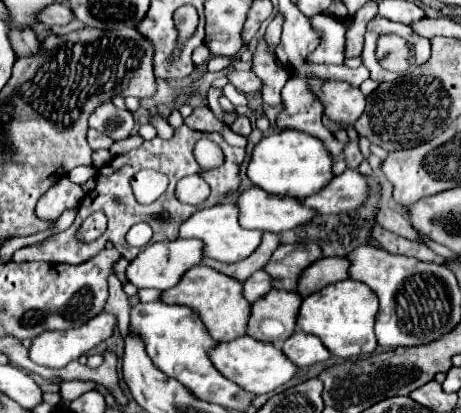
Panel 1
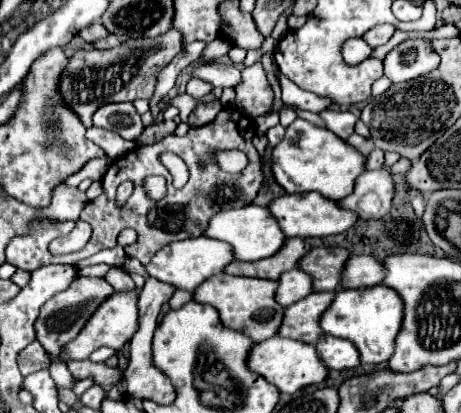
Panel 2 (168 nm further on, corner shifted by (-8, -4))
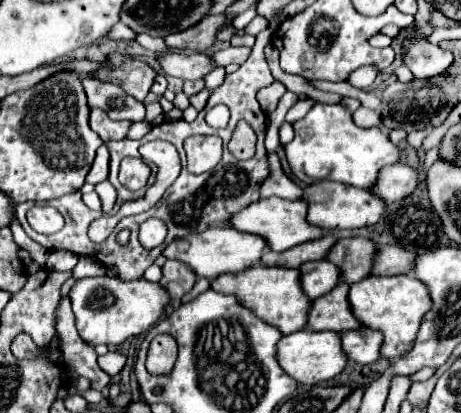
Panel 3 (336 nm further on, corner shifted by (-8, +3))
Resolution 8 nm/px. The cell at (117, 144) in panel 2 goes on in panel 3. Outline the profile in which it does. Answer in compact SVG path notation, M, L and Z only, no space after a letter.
M96 107L90 109L90 129L94 133L98 133L98 137L102 141L124 139L130 125L132 125L130 121L114 121L114 119L110 119L102 109L96 109Z

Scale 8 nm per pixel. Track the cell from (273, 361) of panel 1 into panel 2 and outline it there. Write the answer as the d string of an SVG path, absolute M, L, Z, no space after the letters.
M280 336L254 344L252 350L248 352L246 366L254 374L262 376L272 386L276 386L278 392L282 392L282 394L294 394L296 390L302 390L310 384L320 384L320 382L324 382L324 378L328 374L328 370L324 370L324 364L318 360L318 352L314 346L302 344L302 342L296 342L290 338L280 338Z

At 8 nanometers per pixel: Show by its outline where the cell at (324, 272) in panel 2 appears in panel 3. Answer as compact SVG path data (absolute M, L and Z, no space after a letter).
M366 237L340 239L336 249L328 255L328 261L336 261L344 269L346 283L358 283L372 275L372 265L376 257L376 243Z

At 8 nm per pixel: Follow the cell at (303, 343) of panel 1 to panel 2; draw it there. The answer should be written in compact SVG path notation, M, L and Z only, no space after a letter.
M320 336L320 340L316 342L316 350L328 370L346 370L360 364L356 348L348 340L340 340L334 336Z

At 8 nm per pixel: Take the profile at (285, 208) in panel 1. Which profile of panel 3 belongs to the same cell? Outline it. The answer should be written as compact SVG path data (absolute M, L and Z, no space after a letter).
M320 181L304 187L302 199L308 201L308 221L320 225L322 229L358 229L376 225L386 211L386 201L382 197L336 181Z

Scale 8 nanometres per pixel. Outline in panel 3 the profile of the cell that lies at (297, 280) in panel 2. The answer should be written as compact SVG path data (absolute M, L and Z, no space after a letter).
M310 261L300 267L300 279L304 281L304 293L316 299L330 293L340 283L340 267L332 261Z

